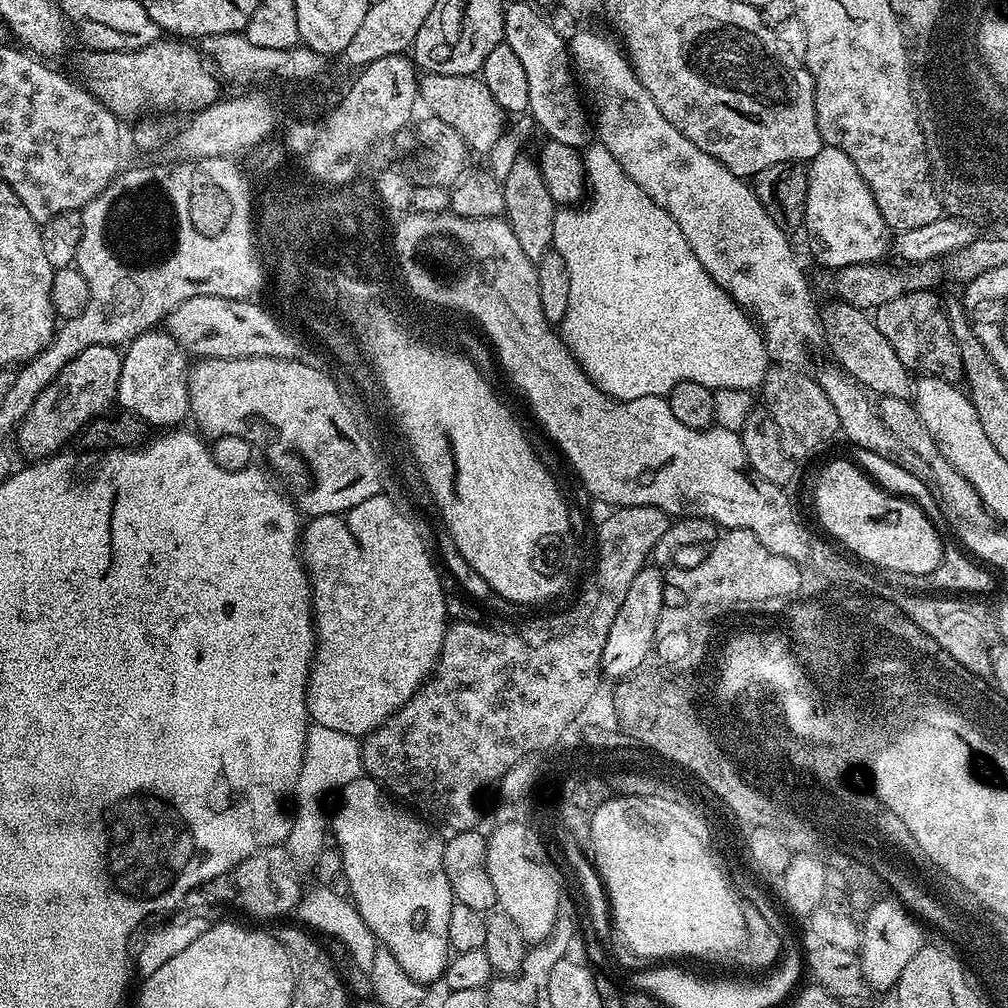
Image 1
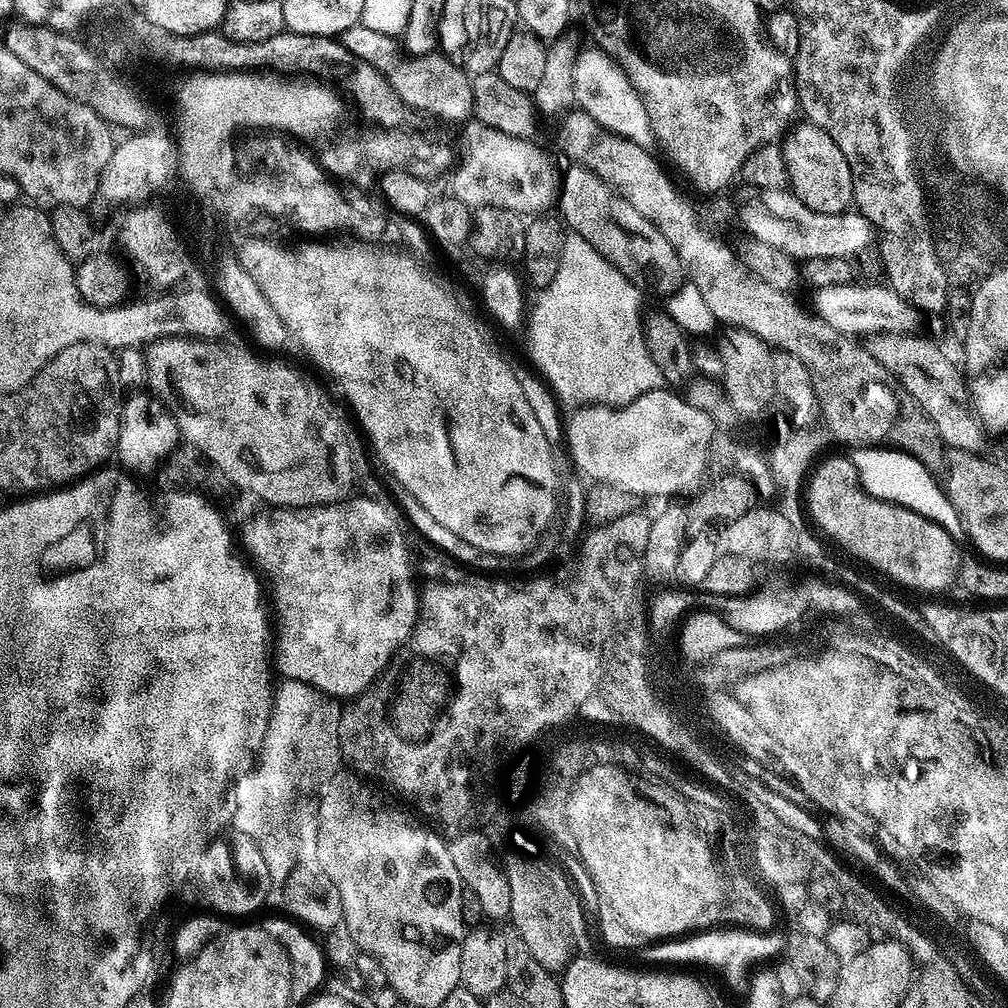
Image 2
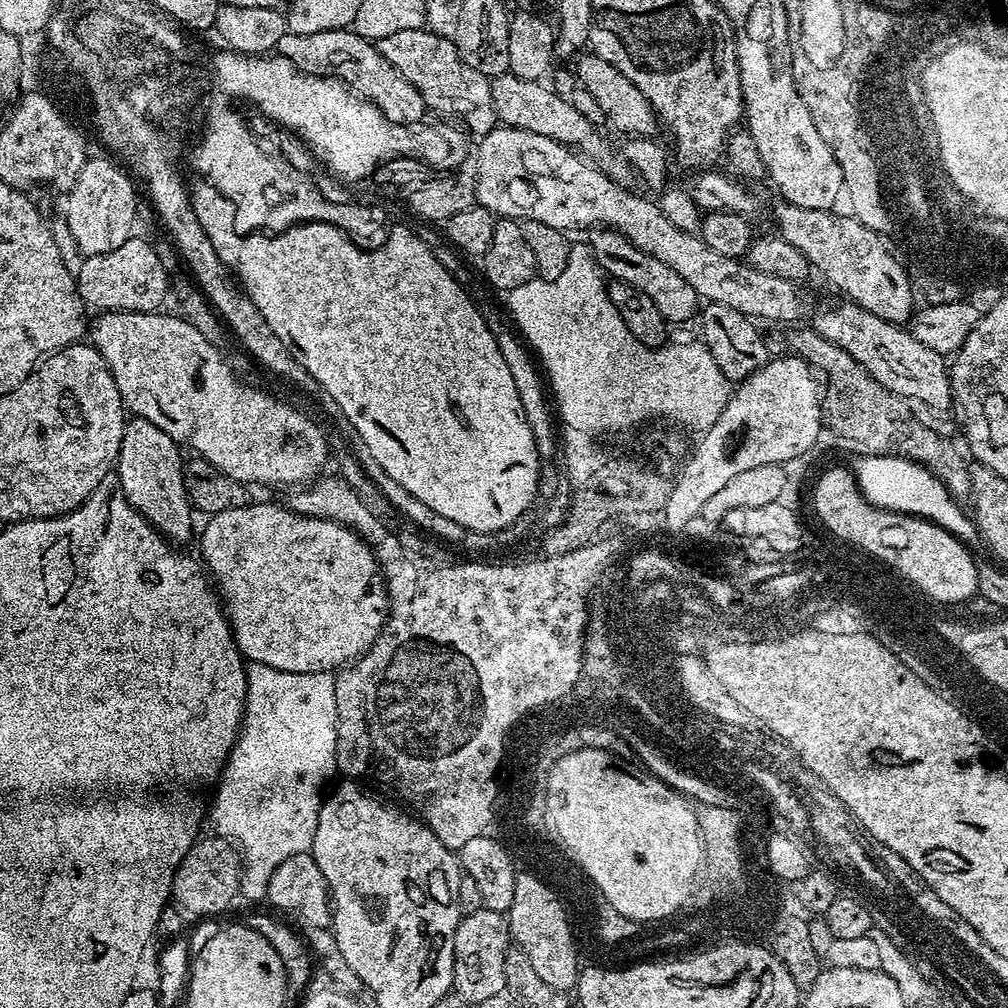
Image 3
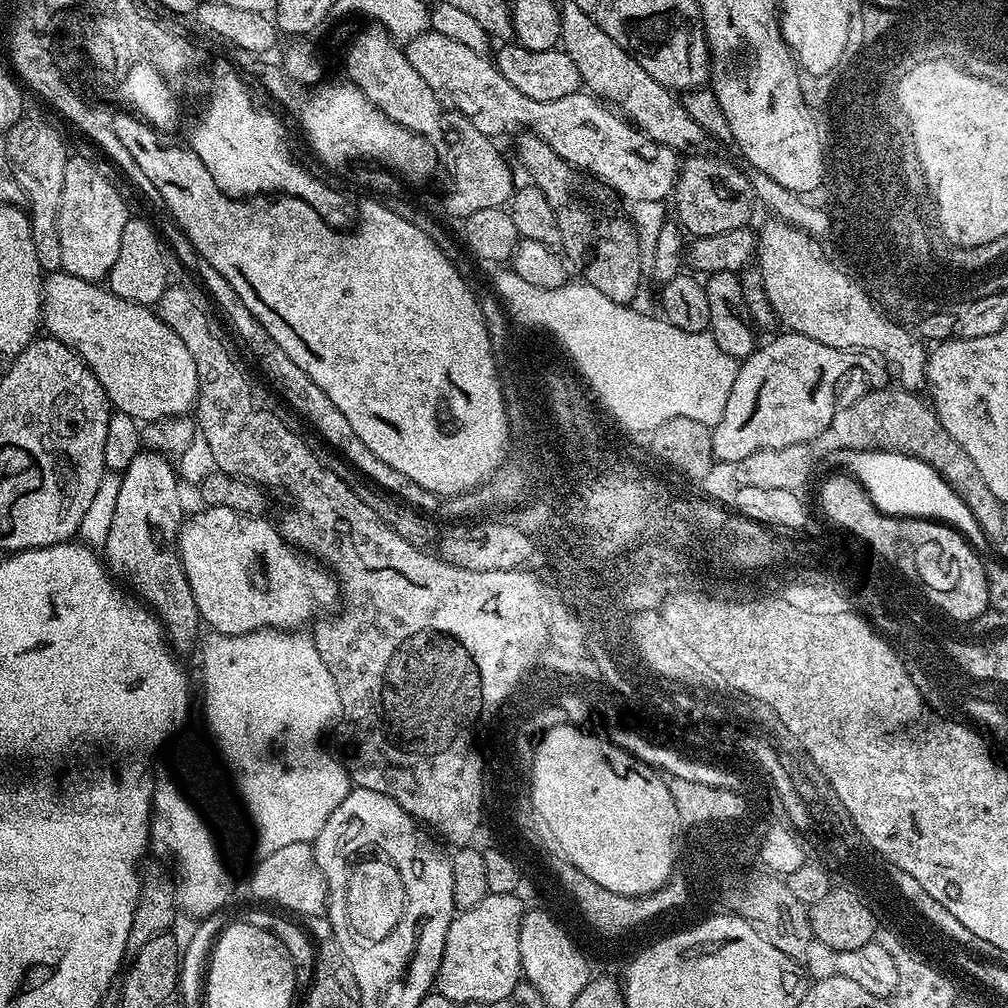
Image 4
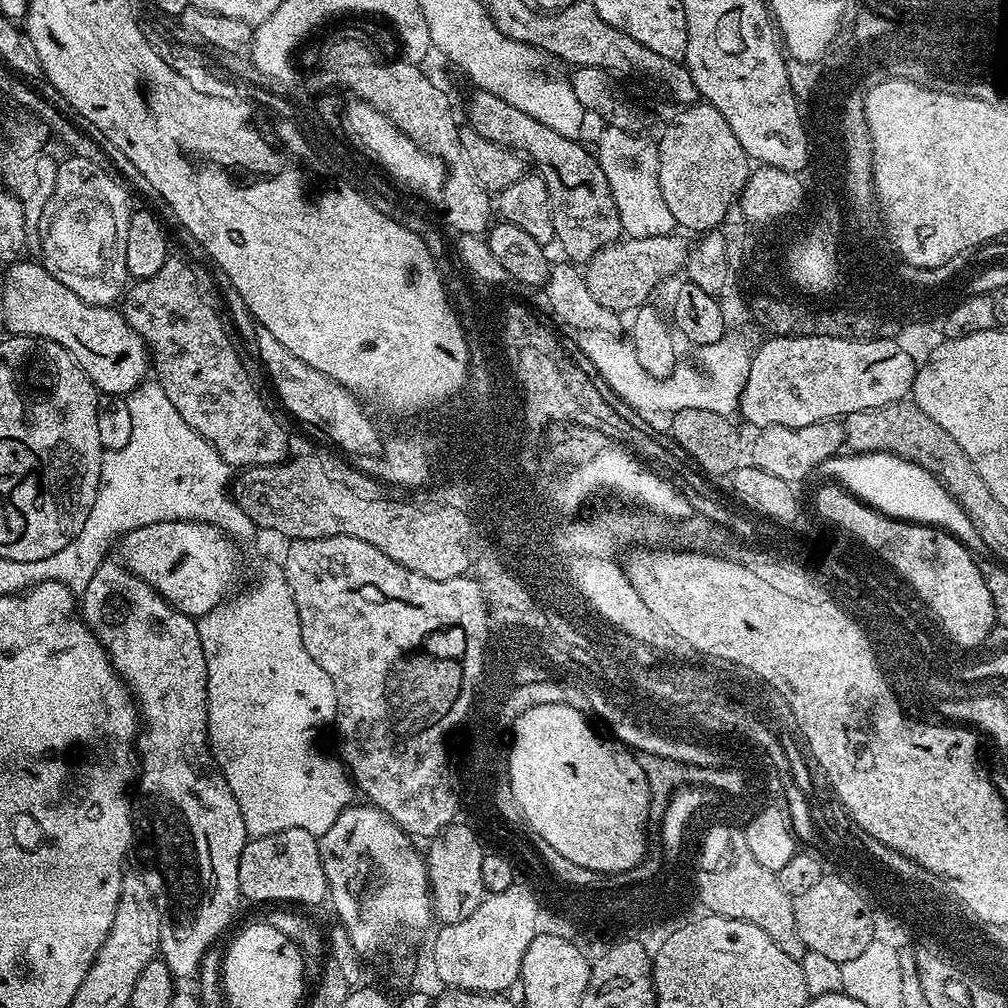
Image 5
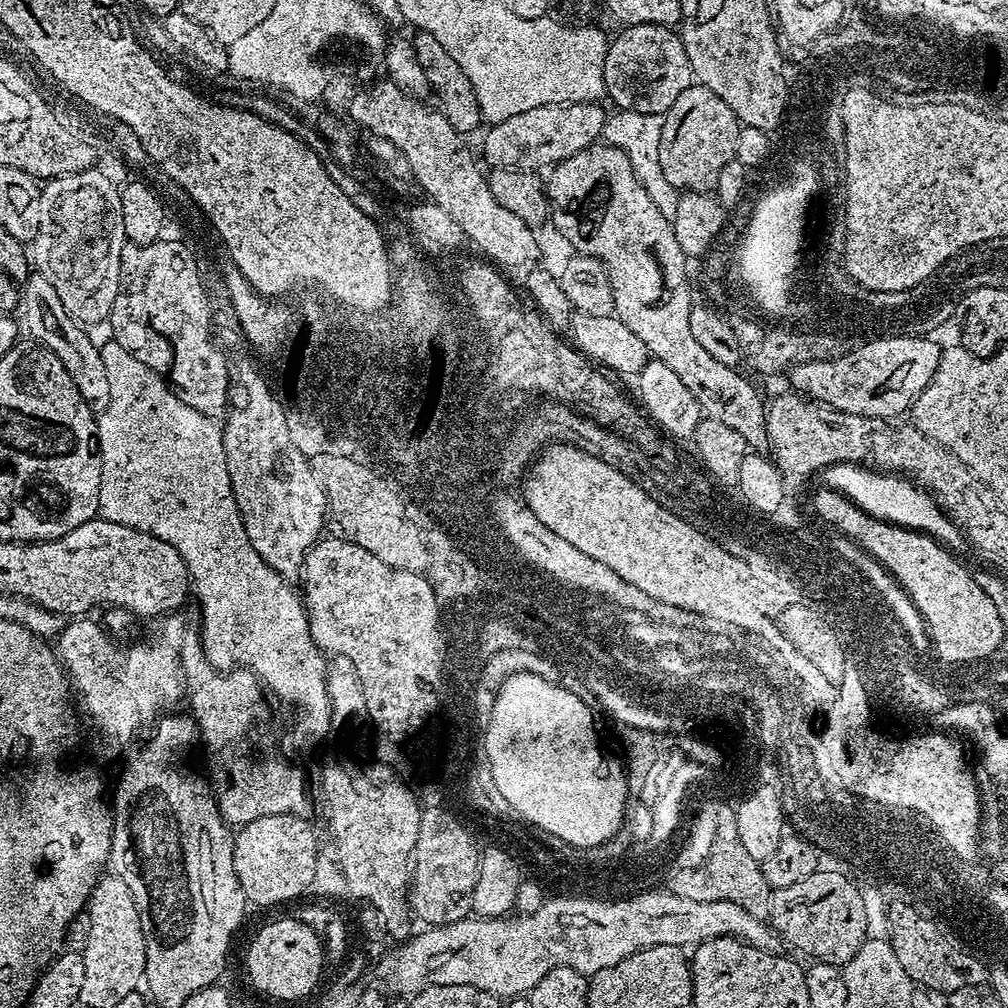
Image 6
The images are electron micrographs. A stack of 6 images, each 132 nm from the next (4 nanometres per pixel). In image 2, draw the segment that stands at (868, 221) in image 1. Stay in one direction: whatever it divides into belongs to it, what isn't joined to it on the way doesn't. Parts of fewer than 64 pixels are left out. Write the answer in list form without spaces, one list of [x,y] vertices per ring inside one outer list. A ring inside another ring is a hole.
[[[800,123],[795,125],[796,130],[794,128],[782,144],[791,191],[812,211],[828,215],[849,211],[854,204],[852,175],[846,158],[842,158],[842,150],[838,150],[838,146],[834,146],[834,140],[818,126]]]

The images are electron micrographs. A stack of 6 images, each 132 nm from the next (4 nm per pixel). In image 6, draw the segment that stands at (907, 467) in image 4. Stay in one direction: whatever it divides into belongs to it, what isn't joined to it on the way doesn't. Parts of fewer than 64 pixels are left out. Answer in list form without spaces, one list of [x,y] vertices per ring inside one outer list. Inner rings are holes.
[[[855,463],[832,464],[818,472],[816,478],[823,487],[843,493],[872,517],[915,532],[922,532],[937,543],[951,544],[950,542],[961,541],[962,537],[957,527],[924,489],[918,488],[912,481],[905,480],[899,475],[873,469],[862,470],[860,467],[862,466]]]

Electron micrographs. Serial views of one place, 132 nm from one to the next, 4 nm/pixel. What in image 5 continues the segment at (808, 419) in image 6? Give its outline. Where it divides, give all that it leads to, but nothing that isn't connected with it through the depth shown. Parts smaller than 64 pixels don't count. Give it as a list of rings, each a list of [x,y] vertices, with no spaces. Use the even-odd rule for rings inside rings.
[[[835,419],[823,420],[810,426],[778,426],[763,429],[752,444],[751,463],[768,474],[782,478],[790,485],[815,473],[820,463],[837,455],[844,448],[844,425]]]

